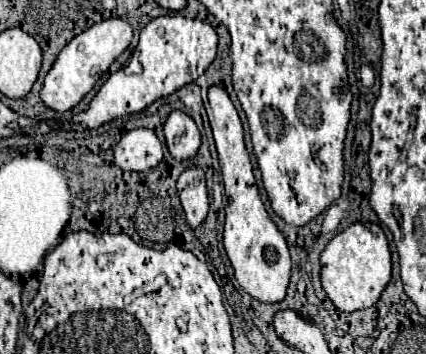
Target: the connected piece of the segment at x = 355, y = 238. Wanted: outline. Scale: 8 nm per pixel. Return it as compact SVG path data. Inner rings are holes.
M355 222L341 234L337 234L321 252L321 284L323 290L327 292L329 300L343 312L353 312L353 310L363 310L373 306L379 300L379 294L385 290L385 286L391 280L391 250L385 232L381 226L373 222Z

